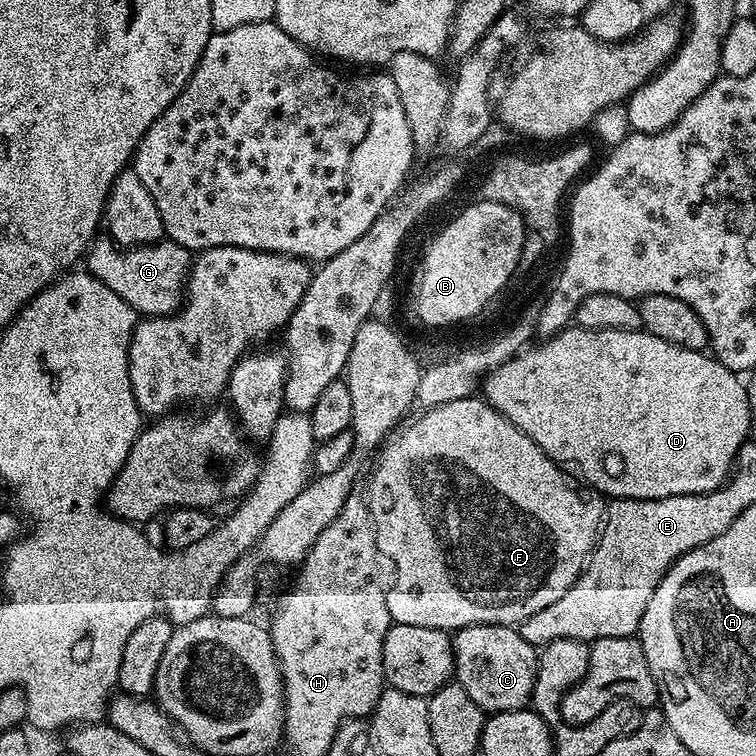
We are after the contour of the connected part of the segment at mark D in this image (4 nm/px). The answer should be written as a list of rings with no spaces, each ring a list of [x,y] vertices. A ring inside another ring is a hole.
[[[567,326],[559,332],[544,338],[541,344],[533,343],[516,353],[515,356],[493,368],[482,380],[482,396],[498,410],[522,434],[526,434],[551,460],[561,466],[575,470],[595,491],[608,498],[622,500],[661,500],[682,494],[709,492],[719,488],[728,478],[733,467],[736,451],[749,439],[748,427],[753,425],[748,406],[748,389],[737,373],[722,366],[711,355],[679,348],[676,343],[662,342],[643,330],[630,328],[582,328]]]

